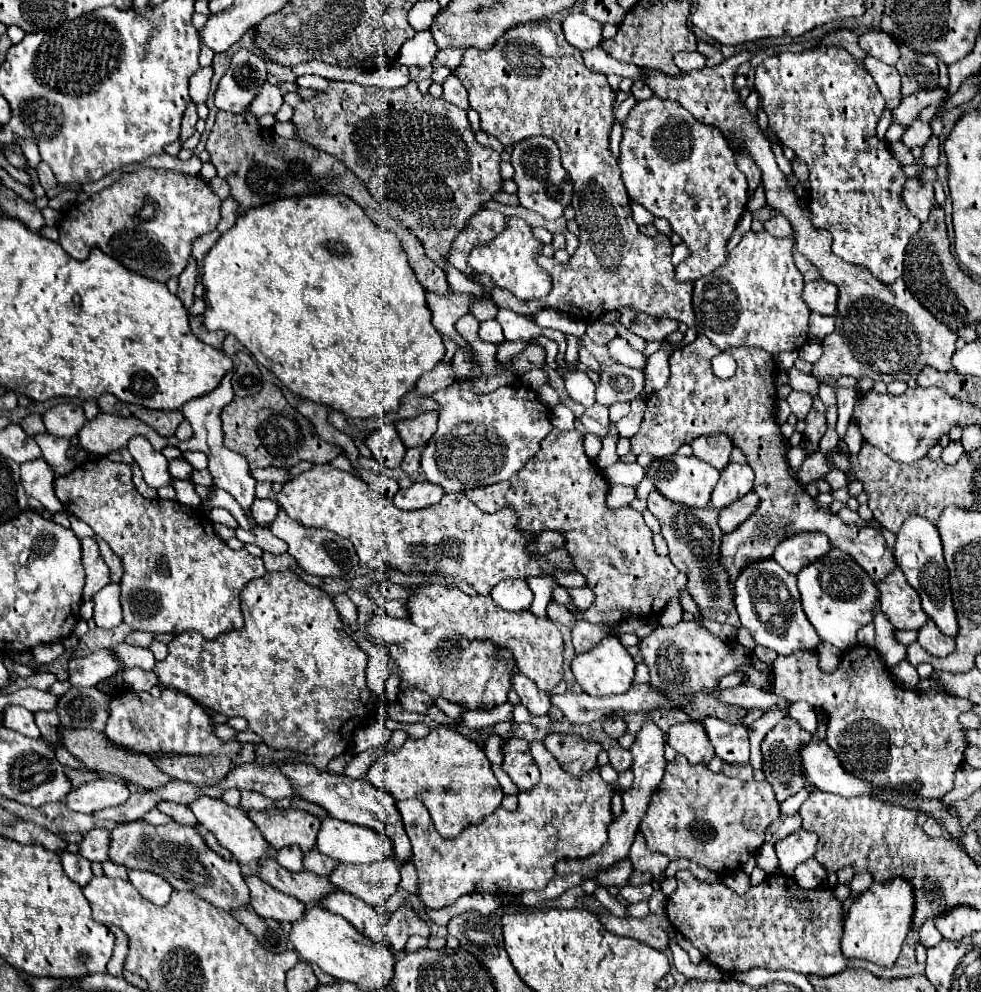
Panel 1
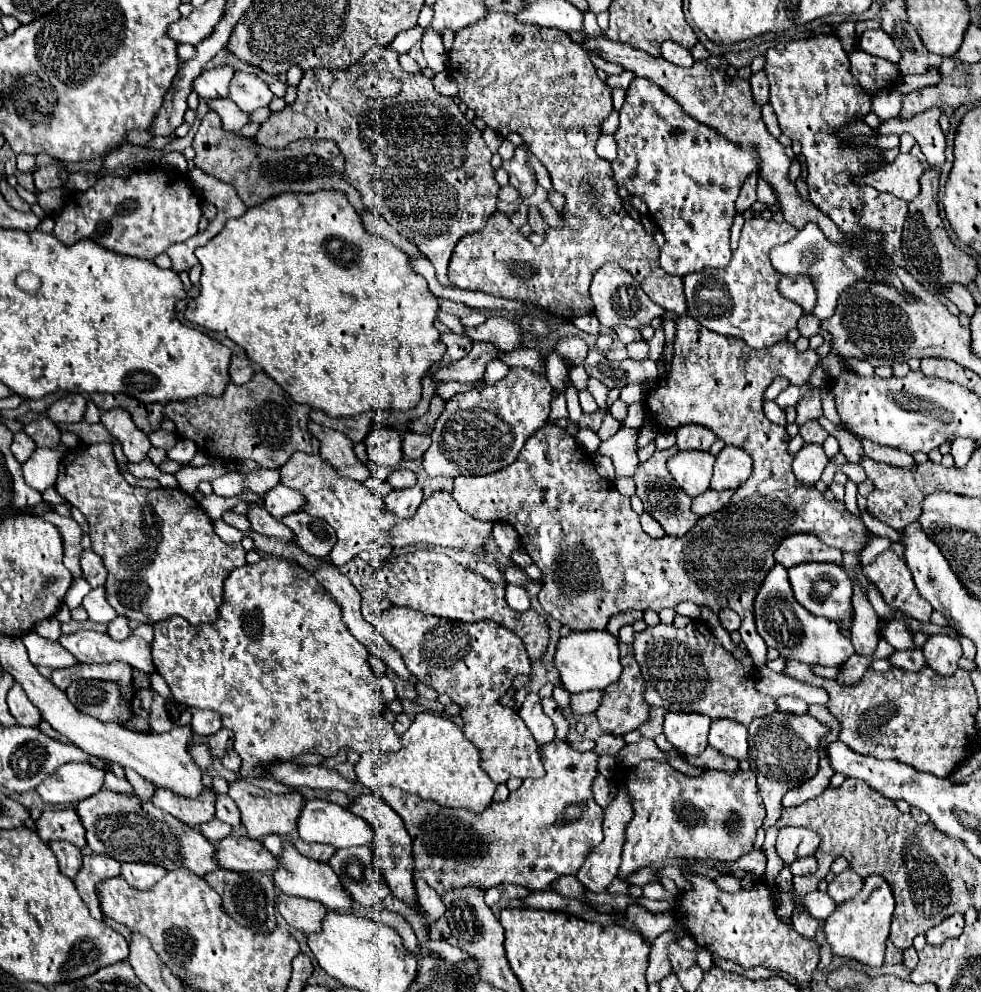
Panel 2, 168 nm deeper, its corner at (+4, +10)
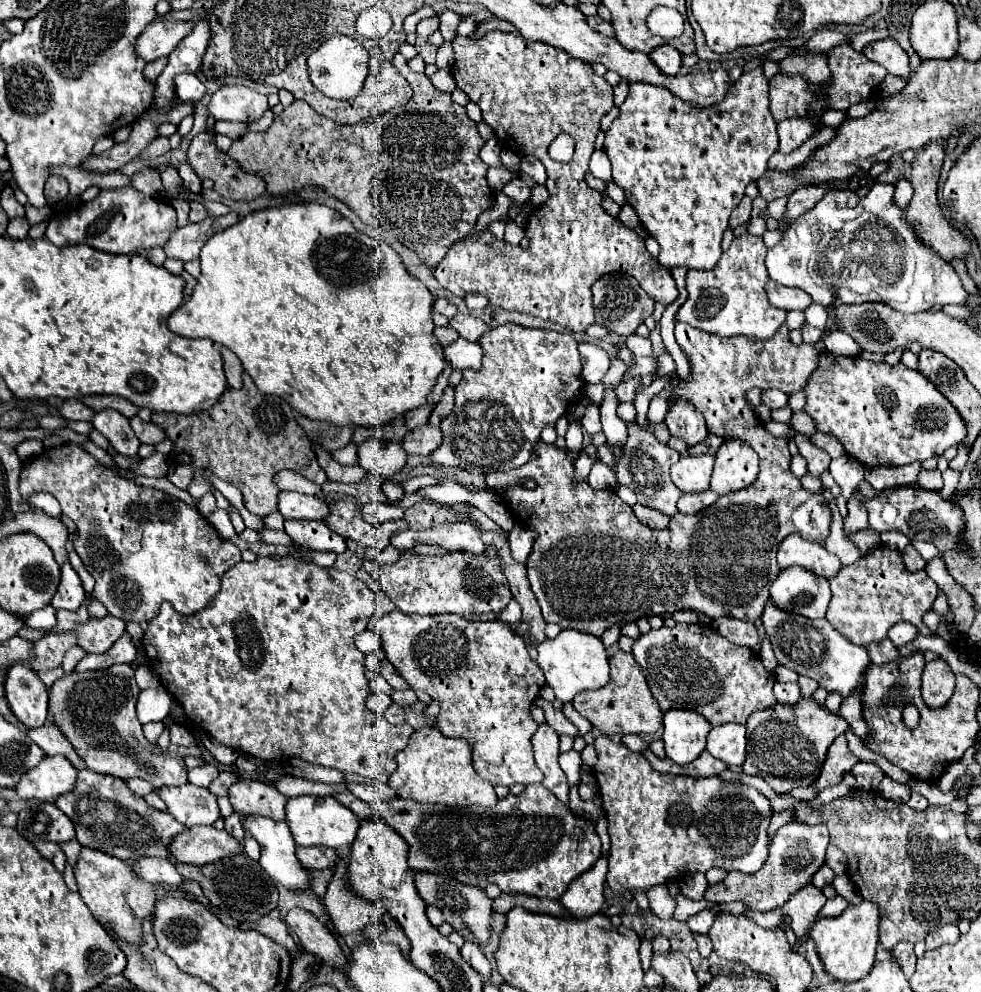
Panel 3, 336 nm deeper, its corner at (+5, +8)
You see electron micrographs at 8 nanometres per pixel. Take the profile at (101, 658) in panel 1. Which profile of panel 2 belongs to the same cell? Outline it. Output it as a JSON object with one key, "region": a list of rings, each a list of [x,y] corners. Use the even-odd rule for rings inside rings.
{"region":[[[26,633],[22,639],[28,649],[28,657],[34,665],[46,665],[52,669],[64,669],[64,667],[78,665],[78,661],[68,651],[64,651],[58,641],[42,639],[36,633]]]}

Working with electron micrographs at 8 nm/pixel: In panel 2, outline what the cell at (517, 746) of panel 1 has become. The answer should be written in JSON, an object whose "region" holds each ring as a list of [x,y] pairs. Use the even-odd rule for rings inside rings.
{"region":[[[390,607],[374,615],[370,623],[396,651],[400,651],[406,667],[418,681],[428,683],[438,693],[450,695],[450,699],[460,705],[460,717],[464,721],[462,731],[466,739],[478,747],[480,767],[492,781],[506,783],[510,777],[544,777],[542,759],[532,733],[528,733],[518,713],[500,705],[514,677],[530,673],[530,657],[520,637],[496,625],[496,621],[460,623],[406,607]]]}

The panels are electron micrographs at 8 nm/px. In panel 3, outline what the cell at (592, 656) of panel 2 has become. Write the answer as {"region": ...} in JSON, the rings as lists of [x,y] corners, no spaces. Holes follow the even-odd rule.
{"region":[[[561,631],[555,639],[545,639],[537,645],[537,663],[545,673],[547,685],[555,691],[555,697],[563,703],[573,701],[573,697],[585,689],[603,687],[609,677],[609,657],[603,647],[603,641],[595,635],[579,633],[579,631]]]}

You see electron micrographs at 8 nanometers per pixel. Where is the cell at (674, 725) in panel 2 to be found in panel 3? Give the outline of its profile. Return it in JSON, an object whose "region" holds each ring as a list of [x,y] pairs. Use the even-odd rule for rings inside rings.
{"region":[[[671,709],[663,715],[663,743],[667,757],[679,765],[691,763],[705,749],[711,725],[695,711]]]}

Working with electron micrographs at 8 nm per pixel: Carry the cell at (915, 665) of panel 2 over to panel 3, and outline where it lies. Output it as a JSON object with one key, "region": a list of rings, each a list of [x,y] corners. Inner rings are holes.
{"region":[[[881,641],[881,643],[871,643],[867,645],[867,651],[869,651],[869,657],[875,665],[885,665],[885,663],[891,663],[895,659],[901,659],[899,655],[899,649],[889,641]]]}

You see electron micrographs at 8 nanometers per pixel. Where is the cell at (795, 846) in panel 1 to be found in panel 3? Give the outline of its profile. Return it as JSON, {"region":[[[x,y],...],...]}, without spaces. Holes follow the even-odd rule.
{"region":[[[787,823],[775,833],[769,857],[757,873],[745,875],[741,871],[731,871],[725,877],[725,881],[709,885],[703,899],[719,905],[743,901],[749,905],[749,909],[757,909],[757,911],[771,911],[783,907],[783,903],[791,897],[791,893],[811,883],[811,875],[825,863],[827,845],[829,845],[829,835],[827,829],[823,829],[821,825],[811,827],[811,825]]]}

